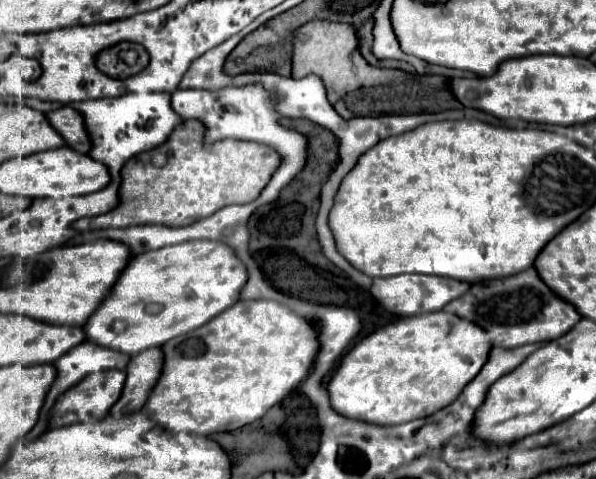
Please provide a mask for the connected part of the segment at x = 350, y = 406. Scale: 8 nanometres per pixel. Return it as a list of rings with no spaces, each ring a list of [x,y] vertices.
[[[447,311],[403,317],[361,339],[341,359],[341,365],[333,373],[327,387],[331,405],[345,417],[377,425],[397,425],[433,415],[433,411],[439,411],[445,405],[453,403],[453,399],[457,399],[457,395],[461,395],[461,391],[465,389],[465,383],[469,383],[469,379],[475,379],[477,371],[481,371],[481,367],[485,365],[491,347],[493,345],[489,343],[489,335],[485,335],[485,331],[477,327],[477,323],[469,323],[467,319],[449,315]]]

